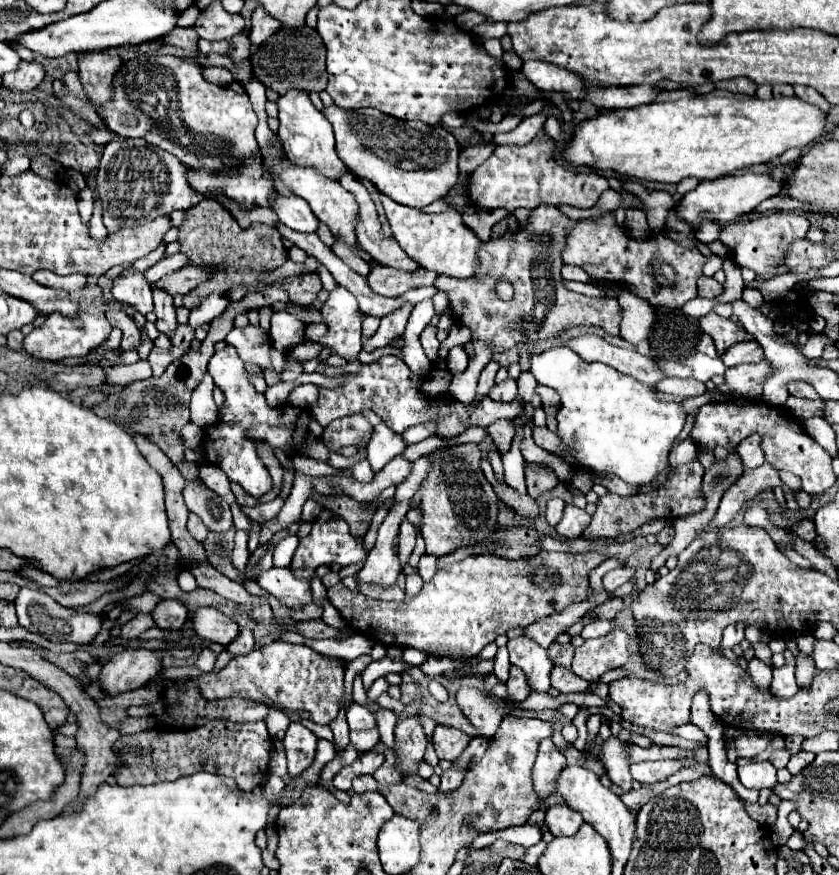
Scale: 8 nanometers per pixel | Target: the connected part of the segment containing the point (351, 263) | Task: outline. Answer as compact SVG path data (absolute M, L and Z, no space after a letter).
M335 242L335 246L331 248L353 272L357 272L357 274L361 274L363 278L367 278L367 274L369 274L369 270L371 270L371 266L365 262L365 260L361 260L361 256L357 254L357 250L353 250L353 248L349 248L347 244L343 244L343 242Z

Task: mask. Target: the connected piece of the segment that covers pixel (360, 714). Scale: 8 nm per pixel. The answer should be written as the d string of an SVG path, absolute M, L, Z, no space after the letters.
M355 702L347 708L347 724L351 730L371 730L377 726L375 716L365 706L359 706Z

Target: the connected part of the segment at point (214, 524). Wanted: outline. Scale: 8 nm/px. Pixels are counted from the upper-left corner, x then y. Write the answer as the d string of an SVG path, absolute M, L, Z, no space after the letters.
M201 480L187 482L183 496L189 512L197 514L211 532L227 532L233 526L229 504L223 502L223 498L209 490Z

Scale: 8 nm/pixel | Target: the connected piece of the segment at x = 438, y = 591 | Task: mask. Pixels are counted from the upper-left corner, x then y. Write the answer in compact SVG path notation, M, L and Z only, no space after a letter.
M539 552L517 560L495 554L469 556L439 570L409 604L373 600L359 592L349 592L341 582L327 590L327 598L349 622L349 628L377 644L407 646L429 656L469 660L499 634L511 628L525 628L575 602L583 602L587 598L589 572L603 560L605 556L601 554L565 552Z

